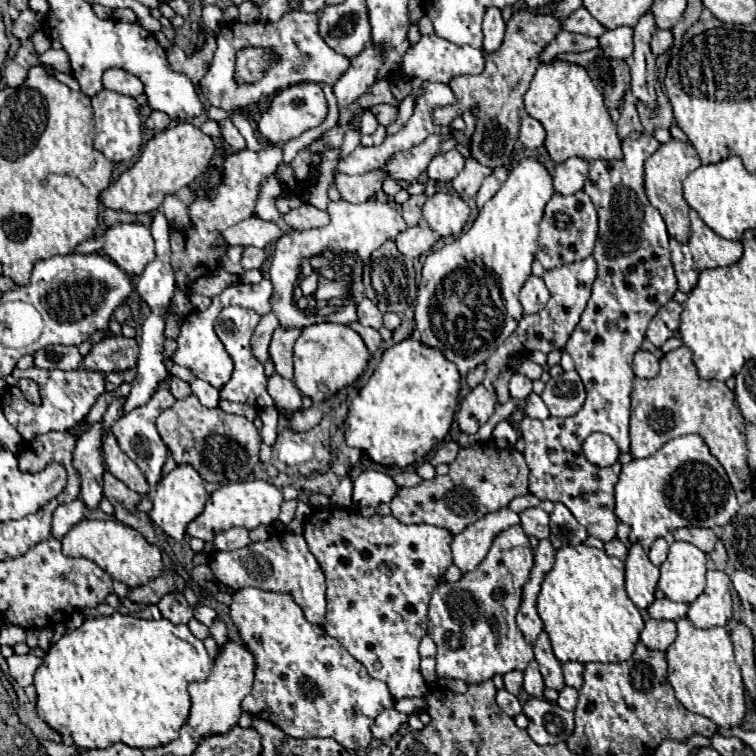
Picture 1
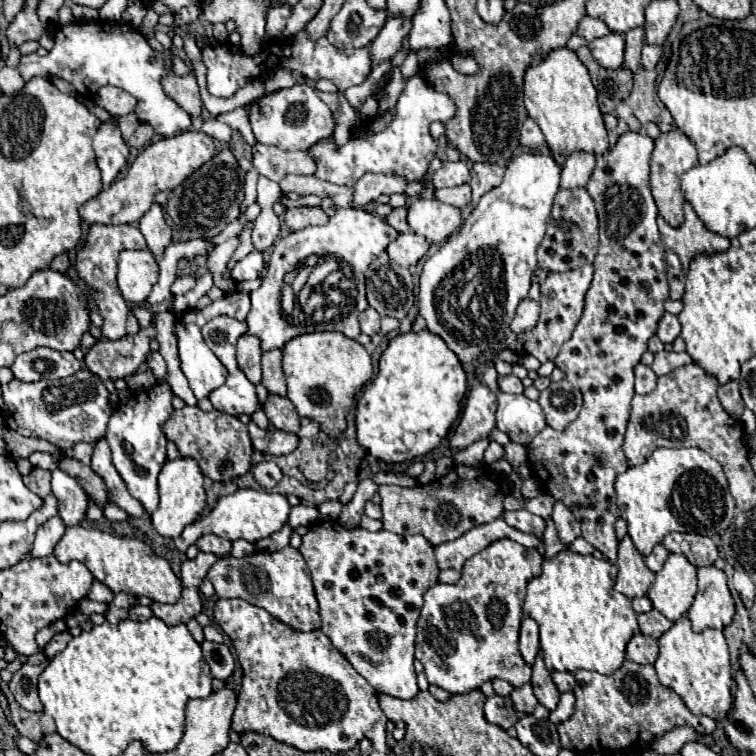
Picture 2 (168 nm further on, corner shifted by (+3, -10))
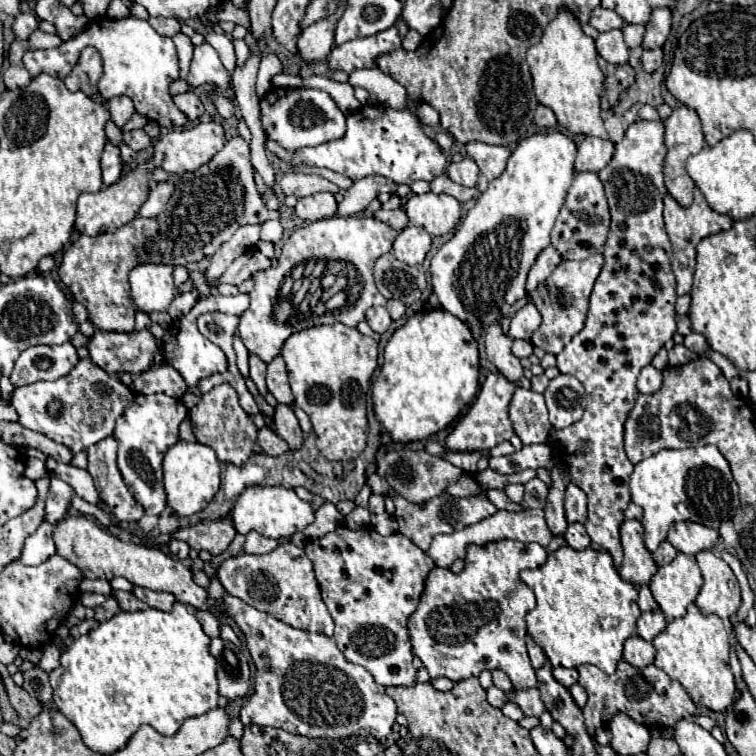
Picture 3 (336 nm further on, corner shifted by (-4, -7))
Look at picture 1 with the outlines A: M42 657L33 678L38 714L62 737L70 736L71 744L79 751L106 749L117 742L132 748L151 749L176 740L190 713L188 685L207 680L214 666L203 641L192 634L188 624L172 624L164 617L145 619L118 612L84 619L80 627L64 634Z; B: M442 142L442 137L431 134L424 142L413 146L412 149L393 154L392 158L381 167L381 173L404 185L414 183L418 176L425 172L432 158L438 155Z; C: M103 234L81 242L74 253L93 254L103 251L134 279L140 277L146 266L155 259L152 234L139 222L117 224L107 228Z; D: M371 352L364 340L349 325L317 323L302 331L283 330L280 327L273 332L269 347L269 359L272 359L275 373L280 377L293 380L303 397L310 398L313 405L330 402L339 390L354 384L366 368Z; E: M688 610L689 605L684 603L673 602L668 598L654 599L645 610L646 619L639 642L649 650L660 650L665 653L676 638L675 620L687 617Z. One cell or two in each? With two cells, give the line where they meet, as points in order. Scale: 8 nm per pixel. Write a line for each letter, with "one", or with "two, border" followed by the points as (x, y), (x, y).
A: one
B: one
C: one
D: two, border (301, 331), (292, 347), (293, 379)
E: two, border (646, 616), (660, 619), (674, 621)

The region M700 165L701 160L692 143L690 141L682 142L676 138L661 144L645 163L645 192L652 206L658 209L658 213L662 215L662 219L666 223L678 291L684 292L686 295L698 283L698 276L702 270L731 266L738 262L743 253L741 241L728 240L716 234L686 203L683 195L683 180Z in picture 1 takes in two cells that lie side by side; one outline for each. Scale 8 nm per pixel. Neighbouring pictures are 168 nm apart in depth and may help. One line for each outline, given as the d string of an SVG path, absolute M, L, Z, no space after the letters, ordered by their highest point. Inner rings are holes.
M676 138L661 144L645 163L644 186L648 200L662 215L669 237L676 238L678 242L688 242L690 234L689 210L691 208L683 195L683 180L700 165L701 160L692 143L682 142Z
M693 209L689 210L690 234L688 242L678 242L676 238L669 237L669 248L671 251L671 261L675 276L677 278L678 291L686 293L692 291L692 288L698 283L698 276L705 268L718 268L731 266L741 258L743 253L743 244L739 240L728 240L722 238L707 226L700 215Z

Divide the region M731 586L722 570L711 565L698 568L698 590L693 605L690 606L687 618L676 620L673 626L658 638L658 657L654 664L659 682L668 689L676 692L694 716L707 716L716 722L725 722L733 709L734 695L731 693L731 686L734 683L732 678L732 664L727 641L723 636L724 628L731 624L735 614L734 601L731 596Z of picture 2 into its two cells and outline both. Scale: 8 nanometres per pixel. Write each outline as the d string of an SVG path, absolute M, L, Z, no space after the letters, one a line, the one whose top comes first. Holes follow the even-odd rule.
M711 565L698 568L698 590L688 619L693 631L699 633L707 628L723 631L731 624L735 614L731 586L722 570Z
M688 617L676 620L673 626L658 638L658 657L654 664L659 682L676 692L694 716L707 716L716 722L725 722L733 709L734 695L731 686L732 664L724 632L707 628L702 632L692 629Z

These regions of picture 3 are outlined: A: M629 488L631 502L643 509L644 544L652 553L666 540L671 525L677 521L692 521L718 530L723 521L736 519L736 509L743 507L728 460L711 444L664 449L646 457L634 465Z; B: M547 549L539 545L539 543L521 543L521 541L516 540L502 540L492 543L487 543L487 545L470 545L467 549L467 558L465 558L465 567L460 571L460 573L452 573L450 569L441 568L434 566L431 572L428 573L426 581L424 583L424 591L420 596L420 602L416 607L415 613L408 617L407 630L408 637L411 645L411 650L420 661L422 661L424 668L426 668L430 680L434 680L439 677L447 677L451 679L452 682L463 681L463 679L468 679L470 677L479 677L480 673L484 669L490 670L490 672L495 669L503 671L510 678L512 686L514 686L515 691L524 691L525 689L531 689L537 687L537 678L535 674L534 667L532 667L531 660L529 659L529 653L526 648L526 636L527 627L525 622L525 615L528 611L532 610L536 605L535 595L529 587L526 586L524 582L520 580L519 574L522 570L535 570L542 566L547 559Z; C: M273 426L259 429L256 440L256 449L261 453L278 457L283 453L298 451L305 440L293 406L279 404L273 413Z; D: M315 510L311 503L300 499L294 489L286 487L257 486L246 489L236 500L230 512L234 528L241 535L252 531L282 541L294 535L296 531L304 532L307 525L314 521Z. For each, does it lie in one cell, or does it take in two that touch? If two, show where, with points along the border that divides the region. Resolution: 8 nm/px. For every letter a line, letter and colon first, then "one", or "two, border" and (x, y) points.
A: one
B: one
C: two, border (272, 427), (281, 438), (289, 449)
D: one

